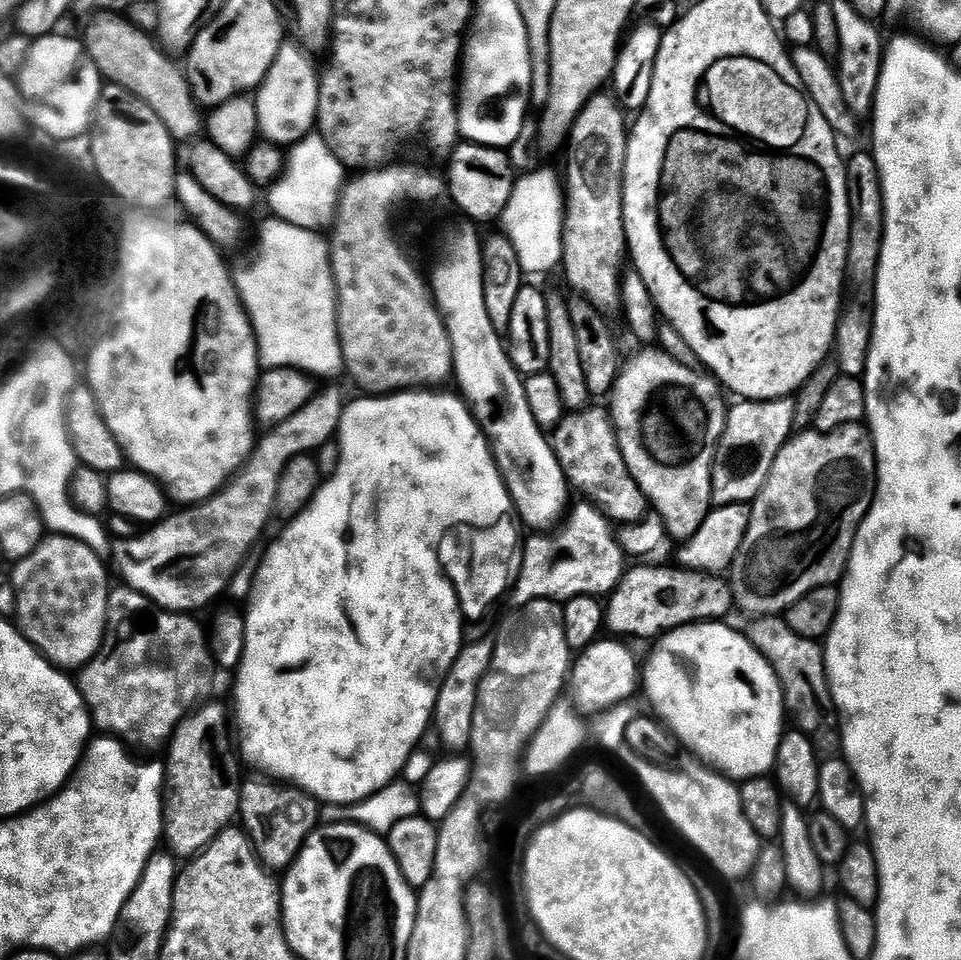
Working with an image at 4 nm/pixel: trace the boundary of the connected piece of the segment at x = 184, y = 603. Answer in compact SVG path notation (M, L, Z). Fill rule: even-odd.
M324 388L315 393L312 399L308 400L301 409L298 409L293 416L286 418L279 424L269 427L268 432L264 437L257 439L255 441L252 454L244 461L243 466L241 466L239 472L235 476L229 479L228 483L224 485L220 491L214 493L209 500L203 500L200 504L193 504L191 506L185 507L183 510L176 510L180 512L173 511L170 515L167 515L159 524L149 527L141 536L132 536L129 540L124 540L121 544L117 543L113 547L110 556L111 559L116 559L116 568L120 571L120 576L133 588L133 593L139 594L145 601L151 602L156 605L157 608L163 608L166 612L179 612L181 614L196 614L199 608L204 608L207 604L212 604L216 599L223 597L228 590L228 584L234 578L236 571L239 570L240 565L249 559L250 554L248 551L255 546L260 540L260 535L264 532L264 527L268 524L268 519L273 519L274 516L274 494L278 494L278 482L282 478L282 474L286 470L286 466L292 461L296 456L302 456L305 454L312 454L320 449L325 443L331 441L333 437L337 435L340 431L340 419L344 413L346 407L346 399L336 388Z

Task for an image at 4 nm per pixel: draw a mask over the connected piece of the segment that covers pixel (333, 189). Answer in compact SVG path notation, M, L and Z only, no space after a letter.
M318 134L305 136L297 144L291 145L289 152L283 161L282 173L267 189L268 204L272 207L271 215L277 220L285 220L311 232L327 229L336 218L336 207L340 205L340 193L346 183L346 169L338 162L338 158L334 158L334 154L330 154L326 142Z

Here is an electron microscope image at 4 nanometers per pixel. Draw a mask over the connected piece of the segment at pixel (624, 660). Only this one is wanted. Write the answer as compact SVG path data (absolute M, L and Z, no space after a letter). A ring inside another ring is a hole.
M601 638L579 653L570 671L570 695L581 713L599 714L616 704L631 701L632 695L638 692L642 672L638 664L636 668L635 654L624 644L627 643L616 638Z

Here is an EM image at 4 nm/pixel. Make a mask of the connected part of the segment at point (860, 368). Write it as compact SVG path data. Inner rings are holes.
M871 151L856 152L847 157L844 169L848 183L848 201L850 202L850 242L844 271L844 295L840 306L840 317L836 323L836 343L834 361L839 371L846 376L863 377L868 365L868 351L872 345L872 320L876 317L876 279L884 241L884 191L880 185L880 171Z

